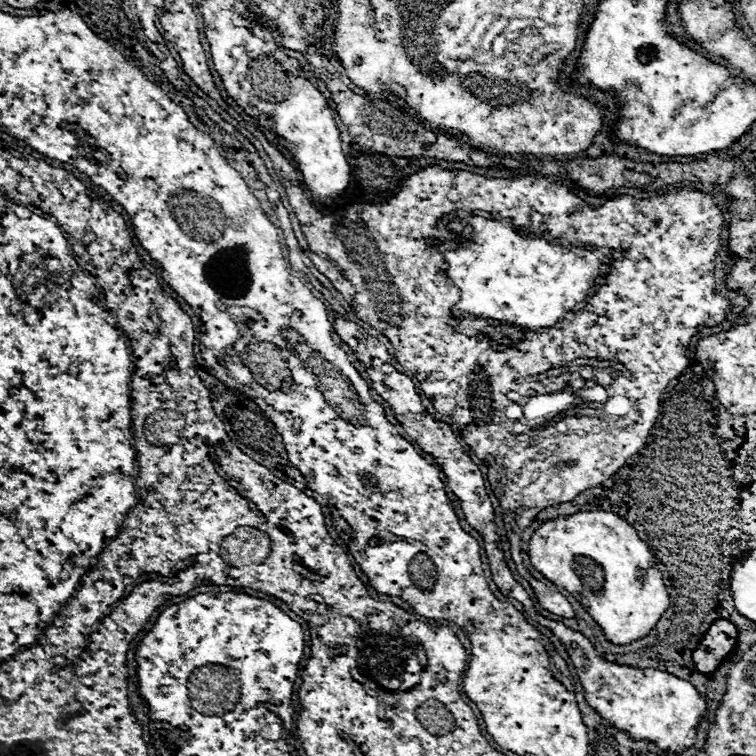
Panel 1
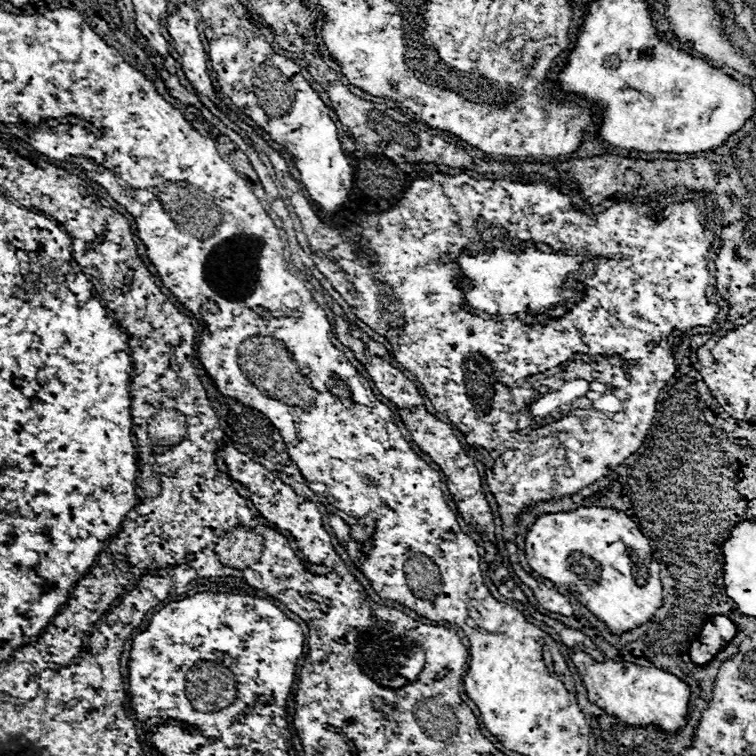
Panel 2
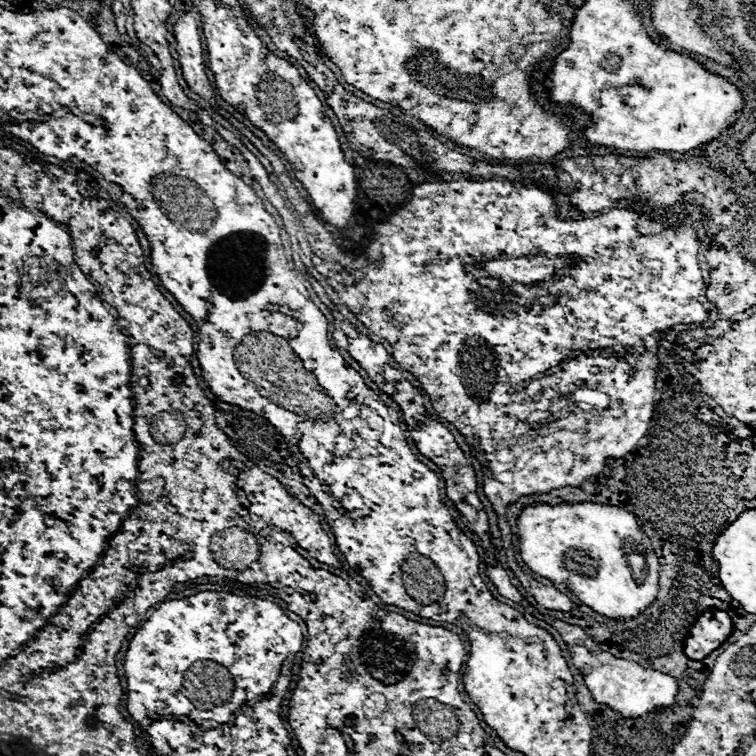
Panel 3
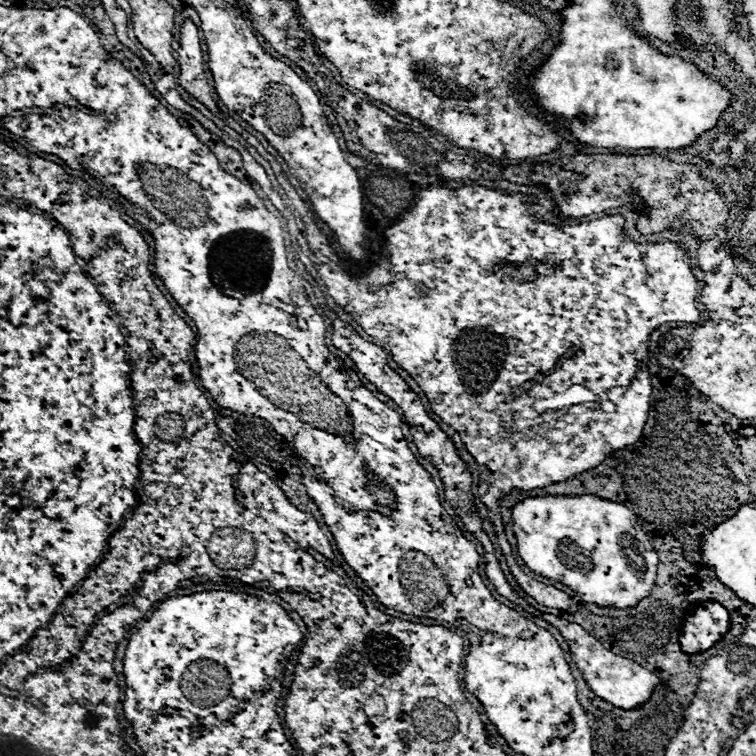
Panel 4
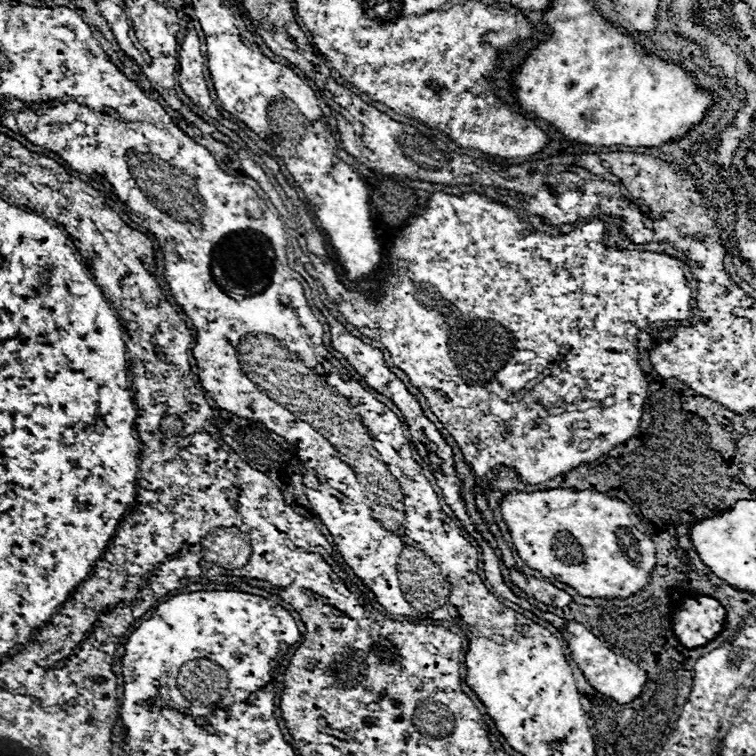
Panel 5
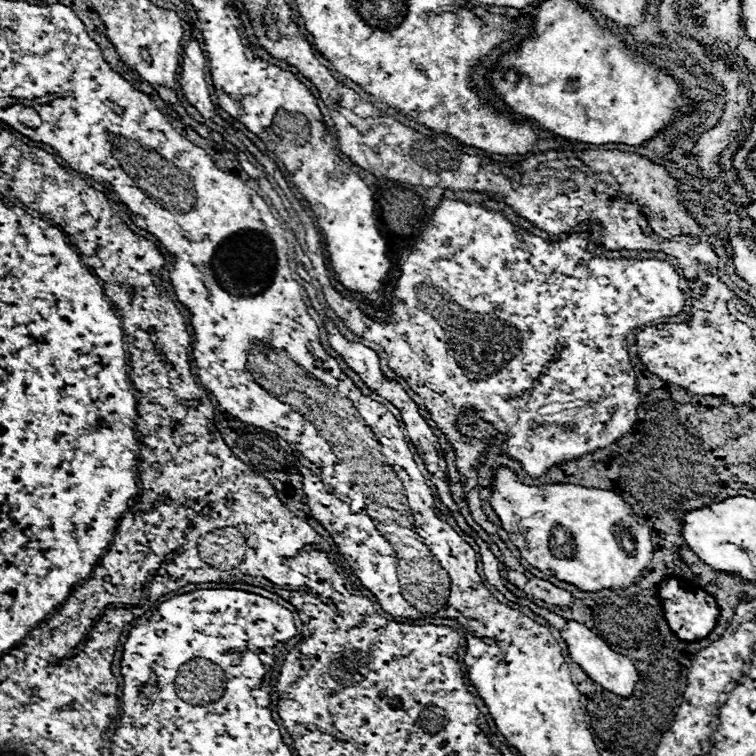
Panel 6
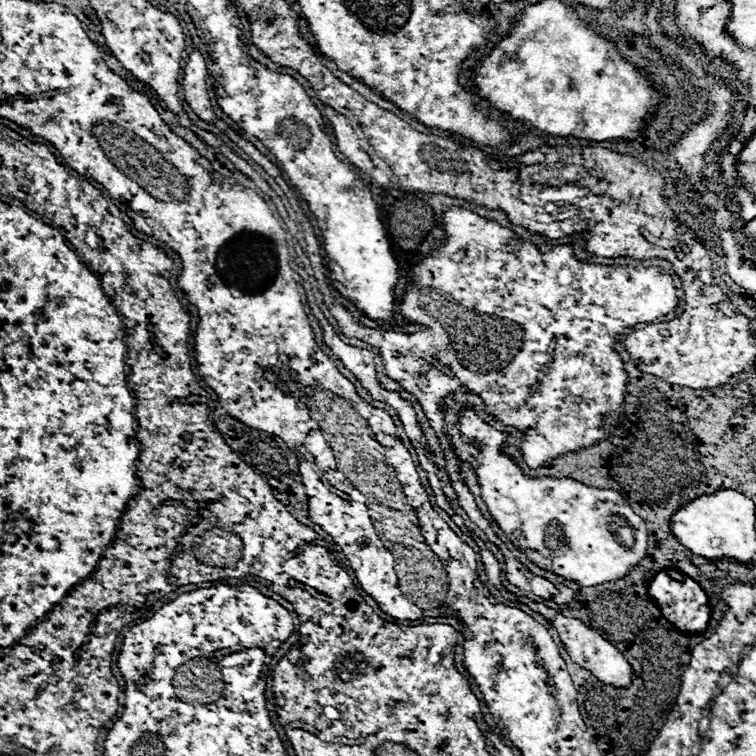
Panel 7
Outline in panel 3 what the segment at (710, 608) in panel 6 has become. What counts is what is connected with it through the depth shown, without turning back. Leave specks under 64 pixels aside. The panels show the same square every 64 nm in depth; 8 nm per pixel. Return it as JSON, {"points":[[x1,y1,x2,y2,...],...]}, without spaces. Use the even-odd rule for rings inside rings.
{"points":[[712,608,704,612,692,626,692,632,684,640,684,652,692,660,704,660,710,652,724,644,732,632,734,624,730,616]]}

